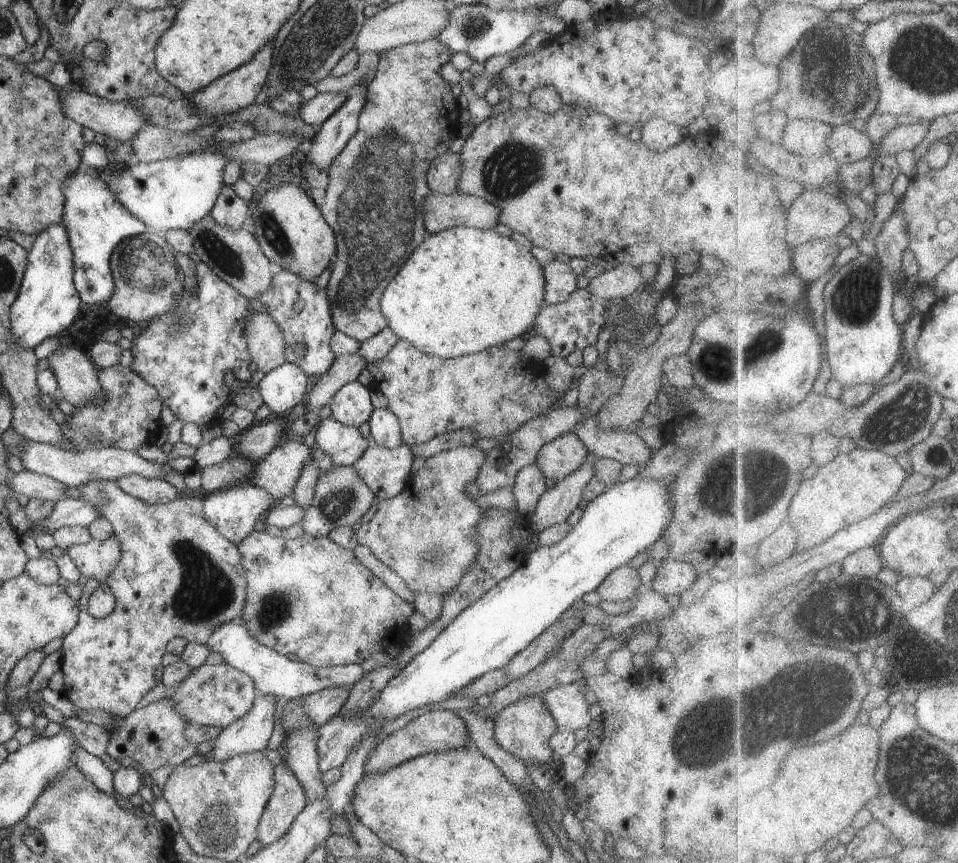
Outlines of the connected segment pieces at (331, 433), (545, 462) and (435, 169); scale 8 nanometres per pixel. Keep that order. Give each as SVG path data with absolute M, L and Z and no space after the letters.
M331 416L326 419L318 419L318 421L319 426L314 434L315 445L318 445L326 454L330 455L334 465L343 467L353 466L367 448L374 444L372 438L367 439L358 431L358 427L340 424L340 422Z
M572 431L544 444L535 464L546 478L559 481L584 462L587 451L582 439Z
M450 150L437 156L430 163L427 172L427 183L432 193L441 195L462 194L459 190L459 180L461 177L462 159L460 153L454 153Z

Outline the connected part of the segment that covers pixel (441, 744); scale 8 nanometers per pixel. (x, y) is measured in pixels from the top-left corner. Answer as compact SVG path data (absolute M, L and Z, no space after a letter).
M448 709L430 710L425 714L420 714L418 718L412 720L404 728L388 736L376 748L373 756L365 760L365 774L385 771L394 765L402 764L411 758L426 754L439 753L452 749L463 749L469 740L466 721L460 718L456 711Z

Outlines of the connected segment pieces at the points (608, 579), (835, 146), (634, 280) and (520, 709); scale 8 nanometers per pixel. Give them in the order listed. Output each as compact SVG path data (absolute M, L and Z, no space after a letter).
M622 565L605 576L595 591L601 600L622 602L632 598L634 592L642 588L638 570Z
M850 124L838 125L828 139L832 154L842 164L858 162L873 154L876 143L872 137Z
M620 263L593 278L586 289L595 297L609 301L614 297L631 298L646 286L647 282L640 275L639 268L628 263Z
M540 695L522 697L512 704L506 705L495 718L495 738L508 752L523 760L524 764L553 764L554 754L549 740L557 733L554 717Z

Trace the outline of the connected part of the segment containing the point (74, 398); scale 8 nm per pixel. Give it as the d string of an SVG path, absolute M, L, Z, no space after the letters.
M64 345L46 357L48 368L57 380L57 394L75 407L101 403L103 391L97 377L98 368L86 351Z

